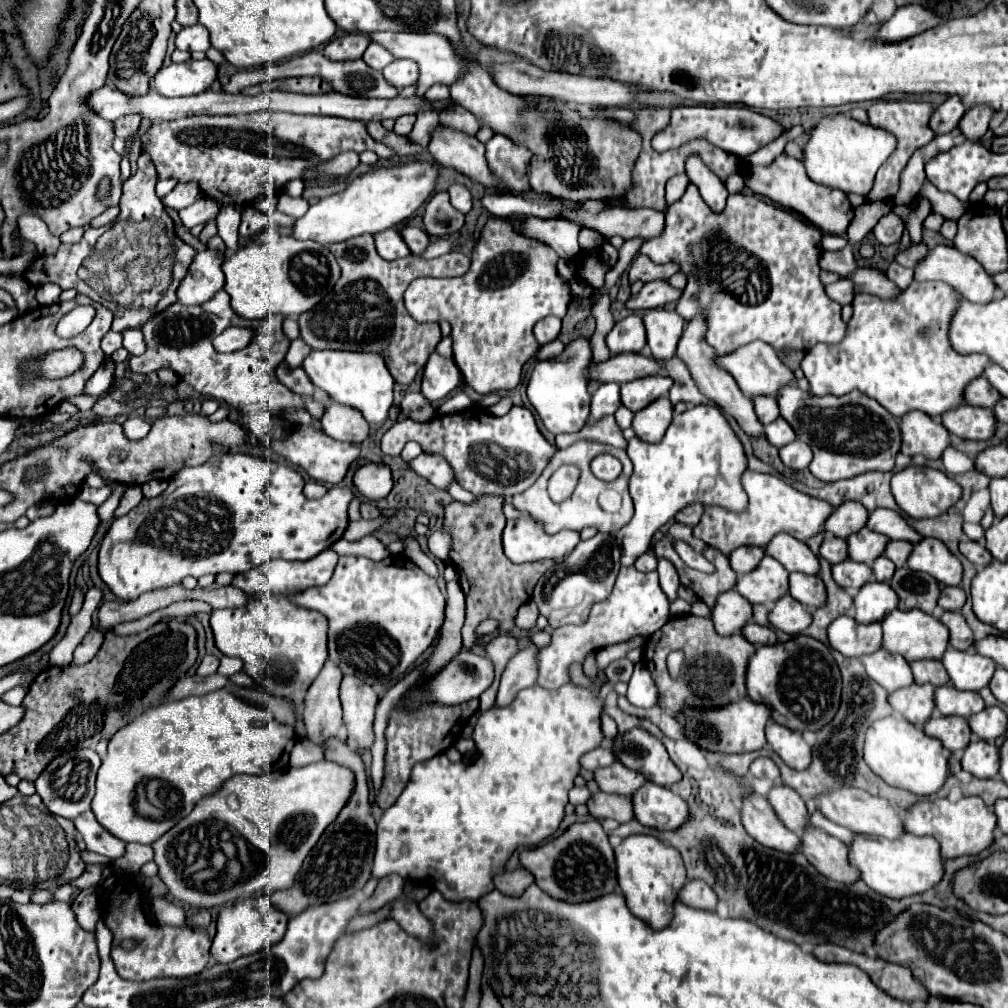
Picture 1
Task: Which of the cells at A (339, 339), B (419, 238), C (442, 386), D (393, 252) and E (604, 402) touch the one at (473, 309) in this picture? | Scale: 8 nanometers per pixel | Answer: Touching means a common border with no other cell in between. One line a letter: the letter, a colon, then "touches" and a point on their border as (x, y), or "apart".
A: touches (430, 276)
B: apart
C: touches (457, 367)
D: apart
E: apart

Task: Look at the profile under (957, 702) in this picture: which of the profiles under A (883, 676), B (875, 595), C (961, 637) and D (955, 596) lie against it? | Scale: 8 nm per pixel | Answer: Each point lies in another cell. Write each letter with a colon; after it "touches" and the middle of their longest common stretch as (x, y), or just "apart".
A: apart
B: apart
C: apart
D: apart

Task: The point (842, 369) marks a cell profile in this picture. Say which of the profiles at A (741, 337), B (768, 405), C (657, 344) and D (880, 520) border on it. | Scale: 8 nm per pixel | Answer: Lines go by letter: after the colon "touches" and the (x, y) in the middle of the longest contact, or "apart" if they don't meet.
A: touches (827, 342)
B: apart
C: apart
D: apart

